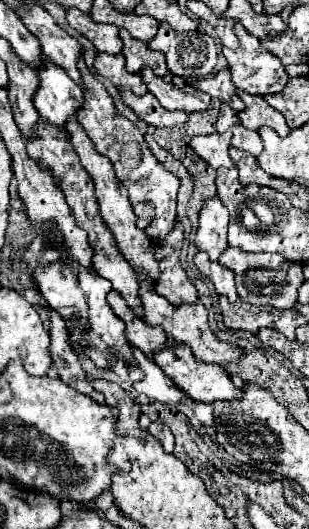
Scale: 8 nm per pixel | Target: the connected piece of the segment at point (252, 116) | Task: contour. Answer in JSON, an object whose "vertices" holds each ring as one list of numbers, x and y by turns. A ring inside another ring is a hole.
{"vertices":[[237,90,237,96,245,102,245,110,239,112,239,120,245,128,257,130,259,126,269,126,273,128,279,136,287,136,289,134,289,126,285,124,285,118,281,112,277,112,275,108,271,108,261,96,253,96,253,94,245,94,241,90]]}

